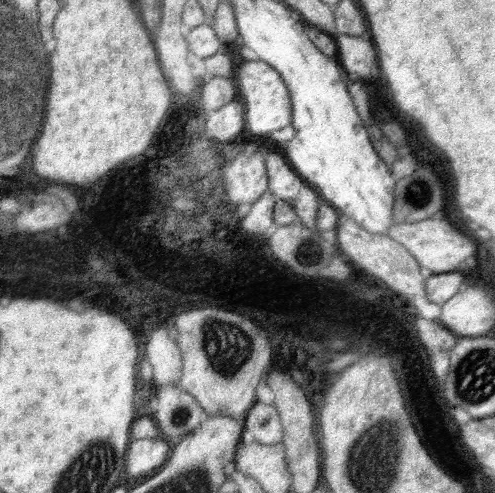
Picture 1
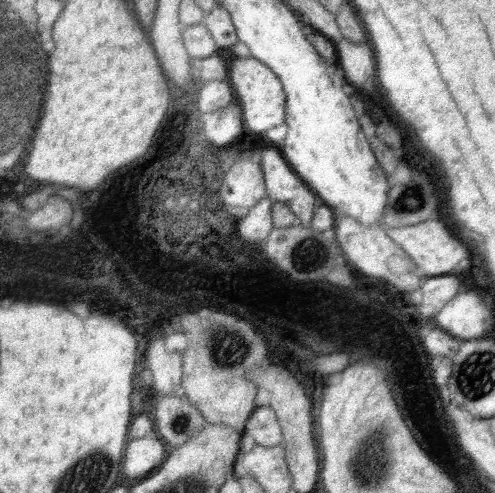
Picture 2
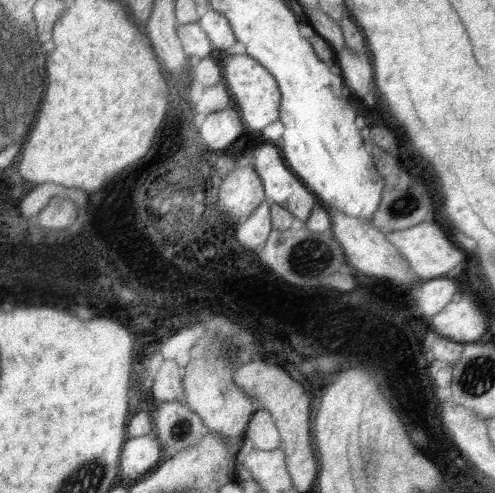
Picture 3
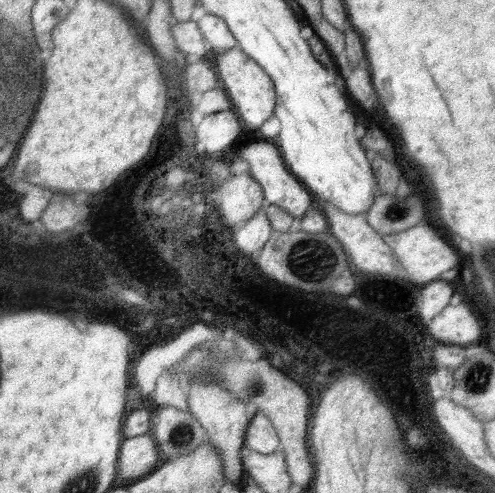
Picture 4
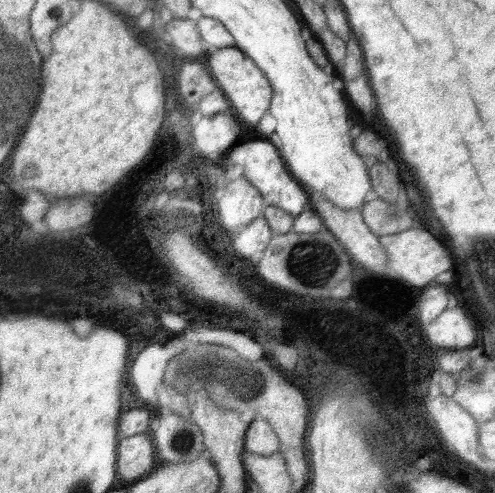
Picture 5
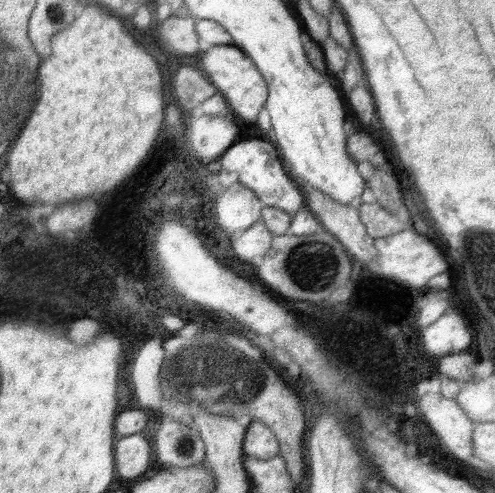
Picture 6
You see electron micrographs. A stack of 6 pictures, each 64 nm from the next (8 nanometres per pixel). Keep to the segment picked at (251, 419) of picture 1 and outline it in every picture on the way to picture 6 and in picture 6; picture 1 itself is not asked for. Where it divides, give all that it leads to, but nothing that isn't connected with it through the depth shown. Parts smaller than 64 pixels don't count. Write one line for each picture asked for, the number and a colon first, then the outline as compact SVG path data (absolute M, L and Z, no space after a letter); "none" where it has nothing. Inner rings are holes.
2: M269 406L253 408L243 432L253 436L255 444L259 444L263 448L273 448L273 446L283 444L281 426L277 422L277 416L275 416L273 408L269 408Z
3: M257 410L253 412L247 430L245 430L245 438L251 440L253 448L257 450L275 450L281 448L281 436L275 428L275 422L271 418L271 414L267 410Z
4: M255 414L253 420L247 426L245 434L245 446L259 452L259 454L271 454L281 448L279 436L275 428L271 426L271 420L265 414Z
5: M255 416L253 422L247 428L245 434L245 452L257 454L261 458L267 458L279 450L279 438L269 426L269 422L261 416Z
6: M263 422L261 424L251 424L245 432L243 454L245 454L245 458L269 460L269 458L279 454L279 442Z

